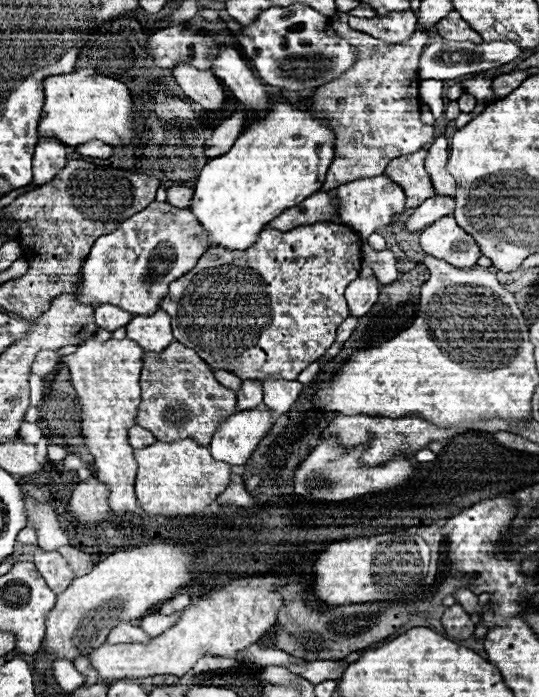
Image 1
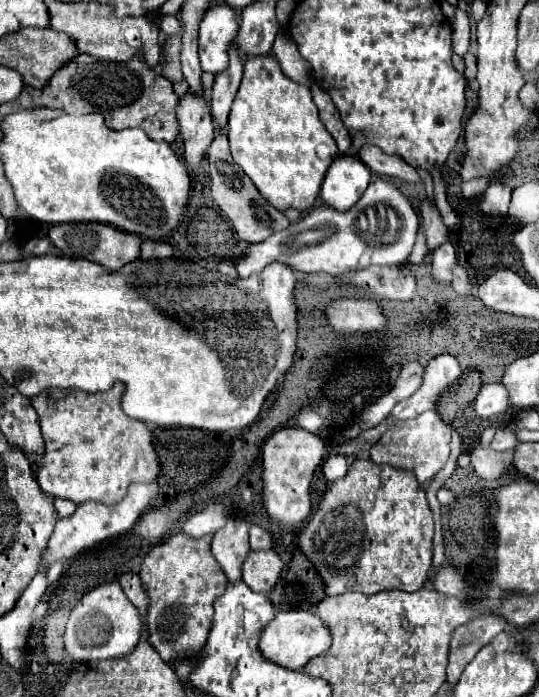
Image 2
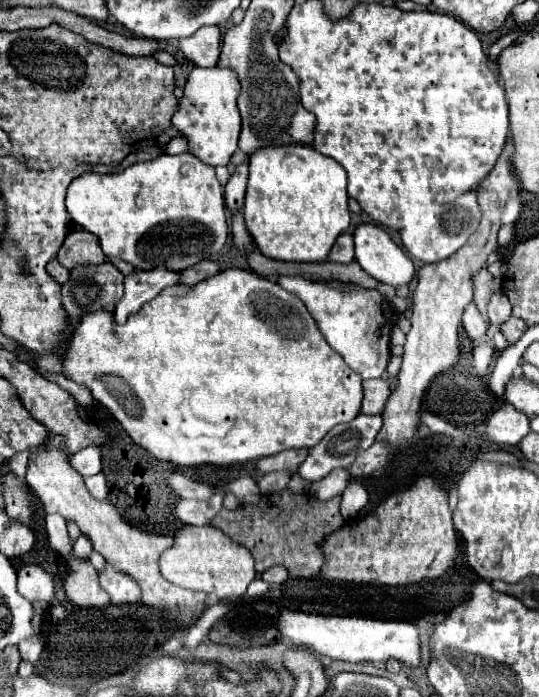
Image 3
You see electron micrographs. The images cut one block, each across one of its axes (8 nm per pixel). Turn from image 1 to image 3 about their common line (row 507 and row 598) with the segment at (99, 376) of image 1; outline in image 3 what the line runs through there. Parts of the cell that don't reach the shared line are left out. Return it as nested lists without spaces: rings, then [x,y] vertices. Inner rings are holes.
[[[112,566],[100,574],[100,586],[108,592],[112,604],[138,604],[140,602],[140,586],[126,574],[116,572]]]

